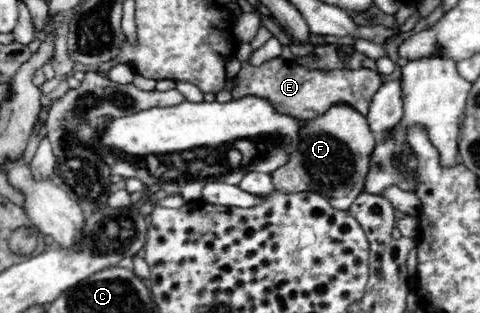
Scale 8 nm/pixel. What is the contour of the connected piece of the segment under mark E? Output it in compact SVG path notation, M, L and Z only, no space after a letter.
M241 44L237 50L237 60L241 62L241 70L237 74L237 86L231 90L233 98L257 96L275 106L277 112L293 116L297 120L311 120L311 116L321 116L331 104L345 102L351 104L361 114L367 114L371 96L381 86L381 76L373 70L359 68L359 70L311 70L299 66L297 62L285 62L283 58L273 58L263 62L261 66L253 66L249 56L253 54L251 44Z

